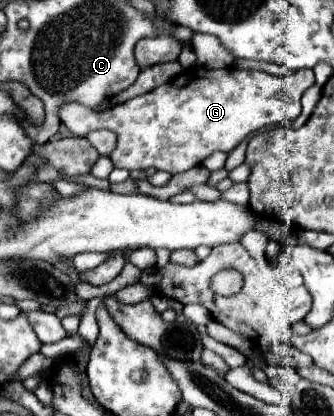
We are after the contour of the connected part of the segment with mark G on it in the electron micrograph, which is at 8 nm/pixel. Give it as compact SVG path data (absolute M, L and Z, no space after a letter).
M231 66L221 70L197 68L179 74L175 82L189 84L177 86L169 82L99 114L81 104L63 104L59 108L59 118L75 136L85 136L99 128L117 132L117 148L109 156L115 168L155 168L179 174L201 164L201 160L215 150L231 152L241 140L263 126L297 118L301 112L301 96L315 84L315 74L313 70L297 70L295 78L271 76L267 72Z

